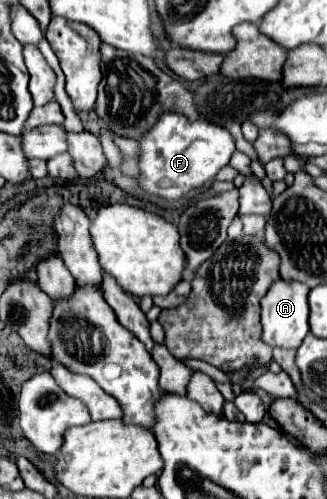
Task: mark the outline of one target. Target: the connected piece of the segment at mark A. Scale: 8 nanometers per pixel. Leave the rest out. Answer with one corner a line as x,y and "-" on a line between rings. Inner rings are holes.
278,278
268,292
264,294
260,306
262,306
262,328
264,328
264,340
270,346
282,346
282,348
298,348
304,340
304,336
310,332
308,328
308,292
302,282
288,282

